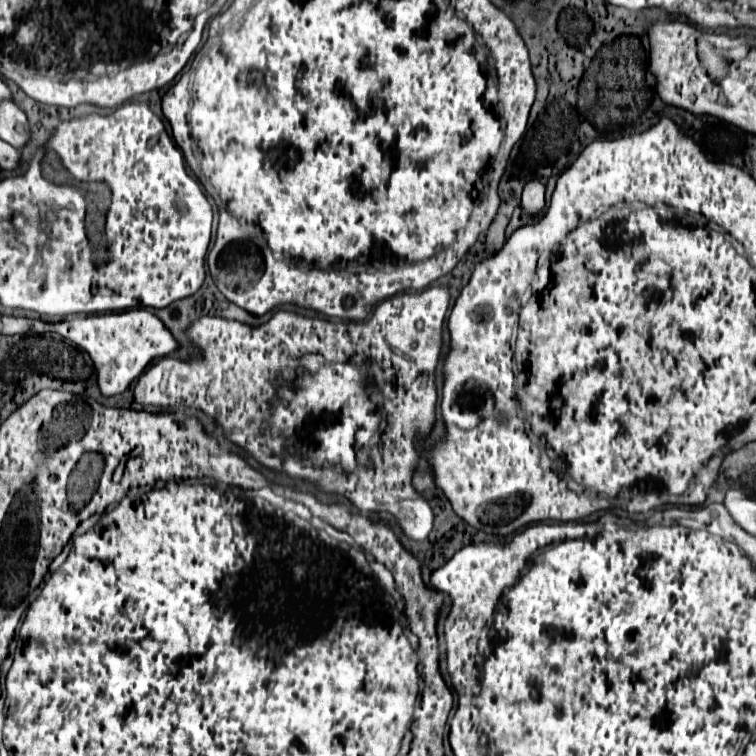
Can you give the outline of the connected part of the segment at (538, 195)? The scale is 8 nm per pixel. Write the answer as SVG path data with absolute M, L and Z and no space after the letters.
M530 180L526 182L524 186L524 192L522 192L522 206L526 208L526 212L536 218L542 210L544 210L544 182L540 180Z

